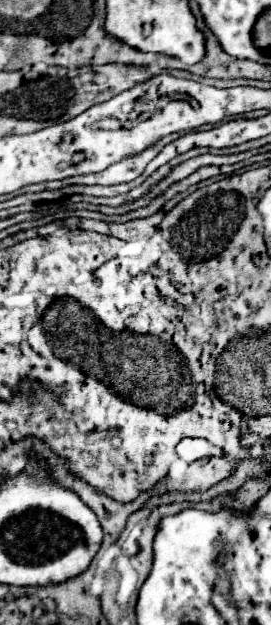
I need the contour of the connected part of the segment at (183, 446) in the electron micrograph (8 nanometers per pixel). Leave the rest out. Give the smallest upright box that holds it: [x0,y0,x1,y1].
[175,438,224,463]

